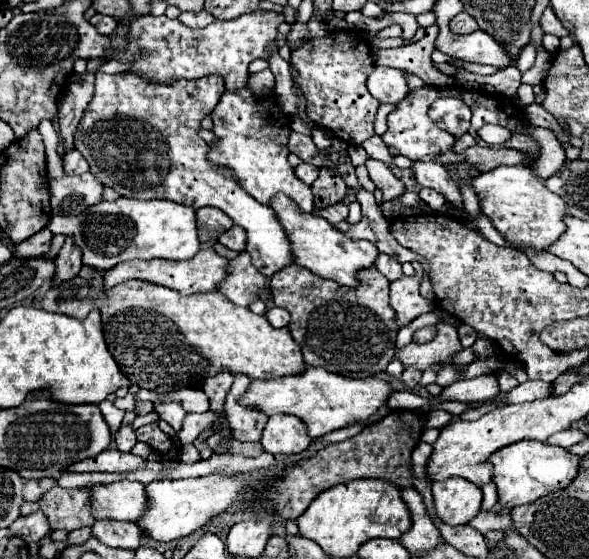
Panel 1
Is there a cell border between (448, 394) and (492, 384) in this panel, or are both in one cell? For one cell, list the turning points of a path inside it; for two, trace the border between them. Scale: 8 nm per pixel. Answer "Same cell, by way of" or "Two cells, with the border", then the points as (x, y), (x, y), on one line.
Same cell, by way of (470, 384)

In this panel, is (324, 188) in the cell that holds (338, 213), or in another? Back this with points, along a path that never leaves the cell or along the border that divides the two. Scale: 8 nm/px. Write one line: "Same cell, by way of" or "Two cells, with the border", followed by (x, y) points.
Two cells, with the border (315, 208), (319, 210), (324, 210), (333, 207), (334, 205), (339, 205), (340, 203), (343, 203)

